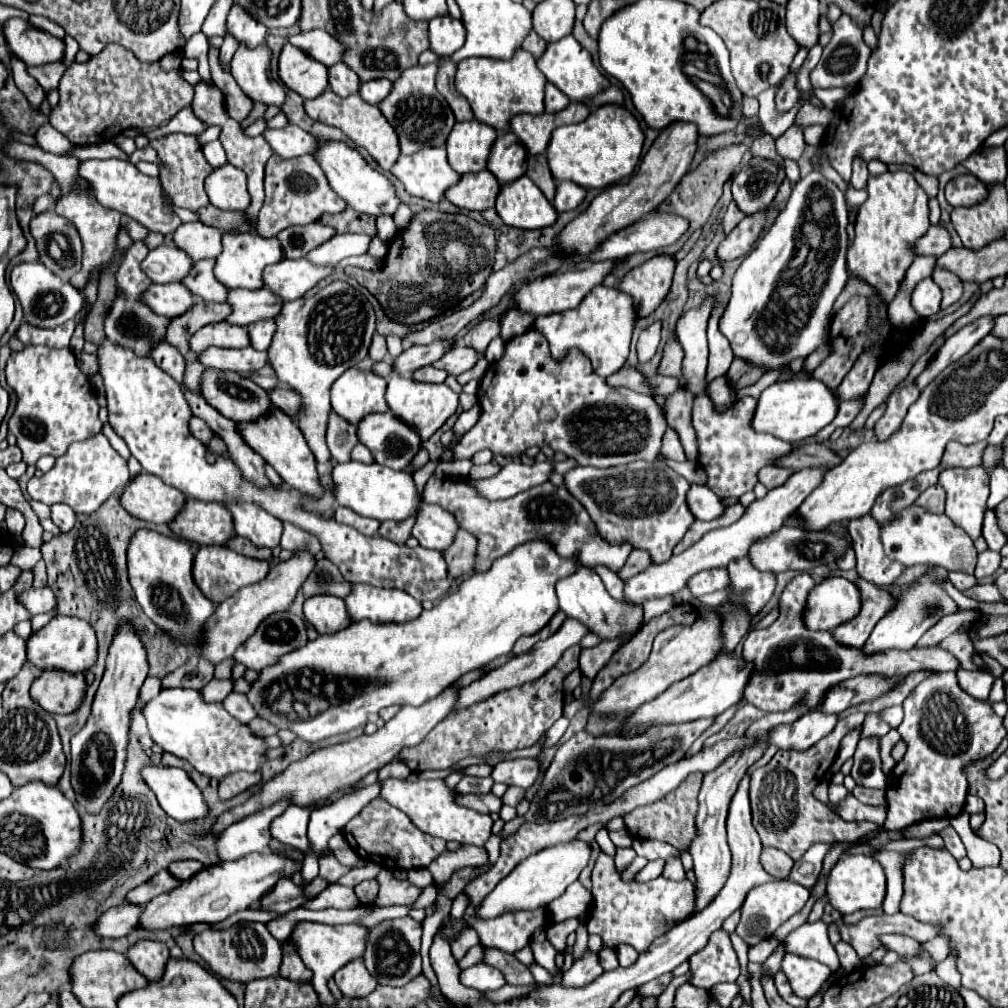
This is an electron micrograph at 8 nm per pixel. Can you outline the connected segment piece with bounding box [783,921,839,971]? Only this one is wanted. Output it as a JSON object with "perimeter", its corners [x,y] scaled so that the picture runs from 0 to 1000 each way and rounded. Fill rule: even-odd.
{"perimeter":[[[816,914],[799,916],[793,922],[785,924],[777,934],[779,945],[789,945],[793,949],[811,951],[818,955],[824,963],[832,959],[832,949],[828,945],[826,936],[820,928],[820,918]]]}

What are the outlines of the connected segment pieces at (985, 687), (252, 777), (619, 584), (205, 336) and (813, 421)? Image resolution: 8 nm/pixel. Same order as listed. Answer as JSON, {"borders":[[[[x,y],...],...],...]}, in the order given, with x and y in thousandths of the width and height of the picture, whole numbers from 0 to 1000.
{"borders":[[[[951,664],[949,666],[949,674],[951,680],[955,682],[955,686],[959,686],[961,689],[965,689],[967,693],[979,693],[981,686],[987,678],[987,672],[979,666],[959,666],[959,664]]],[[[235,767],[235,769],[225,769],[225,773],[217,775],[217,793],[225,795],[241,785],[245,785],[247,781],[251,781],[253,777],[259,775],[259,767]]],[[[588,563],[588,564],[590,564],[590,566],[594,568],[594,572],[598,574],[602,586],[606,586],[606,592],[618,594],[618,576],[616,576],[604,563]]],[[[225,318],[217,320],[207,320],[199,324],[189,336],[188,336],[188,346],[195,352],[201,350],[207,344],[221,344],[221,346],[231,346],[231,344],[245,344],[245,326],[229,322]]],[[[807,374],[773,376],[755,390],[751,410],[745,422],[753,430],[763,430],[777,438],[791,439],[813,430],[816,424],[820,424],[828,416],[830,408],[832,408],[832,398],[828,396],[826,388],[822,388],[822,384],[816,378],[811,378]]]]}

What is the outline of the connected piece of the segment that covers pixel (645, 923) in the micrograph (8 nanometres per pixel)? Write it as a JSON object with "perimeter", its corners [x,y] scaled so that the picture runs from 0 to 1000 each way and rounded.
{"perimeter":[[[596,846],[588,860],[588,896],[584,900],[580,920],[592,926],[598,938],[610,941],[616,936],[626,938],[630,943],[640,943],[648,932],[666,924],[672,916],[684,912],[689,904],[689,882],[684,874],[666,874],[652,870],[642,876],[620,876],[606,850]]]}

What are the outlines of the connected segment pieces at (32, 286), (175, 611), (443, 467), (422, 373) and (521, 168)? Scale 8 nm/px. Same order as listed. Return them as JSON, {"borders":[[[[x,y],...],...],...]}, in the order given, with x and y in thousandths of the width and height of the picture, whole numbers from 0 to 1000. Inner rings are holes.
{"borders":[[[[23,259],[23,261],[15,263],[13,269],[11,269],[11,287],[19,295],[19,301],[21,301],[23,311],[25,311],[25,318],[35,322],[35,324],[63,322],[64,318],[72,316],[82,305],[82,293],[74,285],[70,285],[66,279],[57,275],[53,269],[49,269],[41,259]],[[49,291],[53,291],[57,297],[61,297],[59,307],[47,307],[47,305],[41,303],[41,299],[45,299],[45,295]]],[[[140,525],[130,535],[126,559],[130,582],[144,610],[174,638],[199,642],[203,636],[203,616],[213,608],[215,600],[197,586],[189,570],[191,563],[189,541],[180,535]]],[[[459,455],[445,459],[436,459],[432,465],[432,471],[464,472],[468,458],[466,455]]],[[[418,364],[416,368],[410,370],[412,378],[422,378],[422,380],[439,380],[443,376],[443,368],[432,366],[432,364]]],[[[501,132],[491,138],[483,158],[483,168],[489,170],[497,184],[503,184],[521,174],[521,156],[523,150],[515,138],[511,138],[507,132]]]]}

